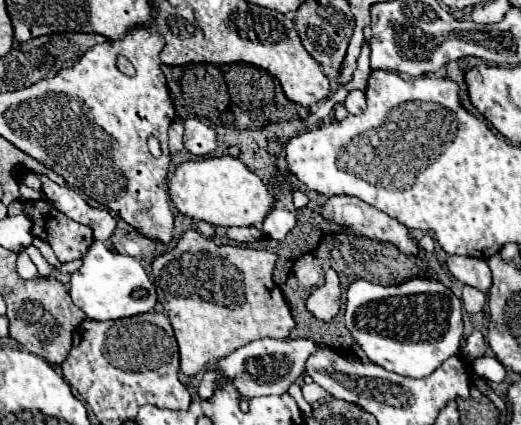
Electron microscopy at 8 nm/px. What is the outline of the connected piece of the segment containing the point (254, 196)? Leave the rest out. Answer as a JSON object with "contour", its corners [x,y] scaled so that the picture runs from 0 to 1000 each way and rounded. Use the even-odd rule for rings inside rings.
{"contour":[[[445,367],[353,381],[334,405],[322,452],[326,452],[326,471],[338,480],[338,489],[349,504],[430,536],[499,532],[514,508],[514,499],[534,475],[534,466],[526,466],[526,456],[518,452],[514,433],[507,433],[499,414],[491,414],[457,372]]]}

